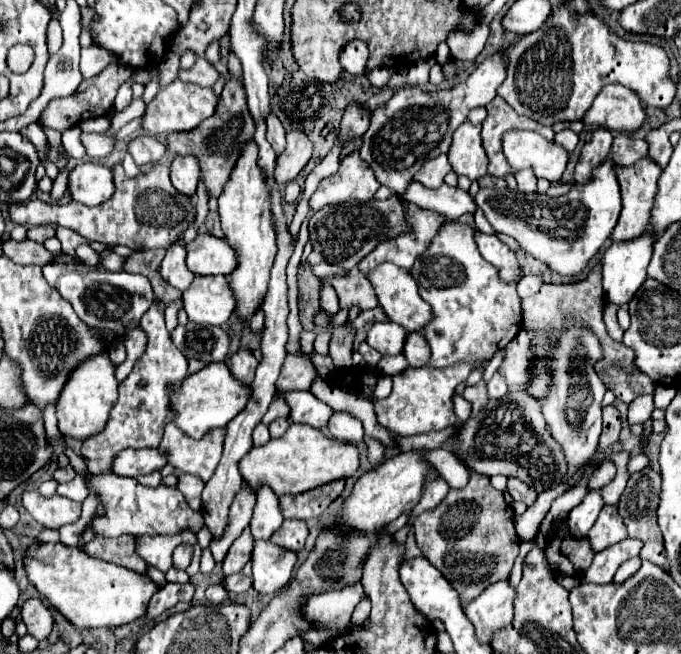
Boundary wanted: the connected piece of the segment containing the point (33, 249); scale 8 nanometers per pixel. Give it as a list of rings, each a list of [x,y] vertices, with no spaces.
[[[8,240],[4,242],[4,254],[10,256],[10,260],[18,262],[18,264],[52,264],[58,260],[56,254],[48,252],[44,248],[44,244],[36,244],[32,240],[24,240],[24,242],[16,242],[16,240]]]

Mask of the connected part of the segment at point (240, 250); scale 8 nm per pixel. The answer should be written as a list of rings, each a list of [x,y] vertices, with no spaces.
[[[254,142],[242,150],[242,158],[238,160],[238,166],[234,168],[234,174],[230,176],[230,184],[226,184],[226,190],[218,198],[218,214],[222,220],[222,230],[226,234],[228,246],[236,252],[238,266],[230,274],[230,290],[236,300],[236,314],[242,322],[250,320],[262,306],[268,282],[270,282],[270,270],[276,256],[276,238],[270,222],[270,212],[266,210],[266,184],[262,182],[262,172],[256,164],[258,148]]]

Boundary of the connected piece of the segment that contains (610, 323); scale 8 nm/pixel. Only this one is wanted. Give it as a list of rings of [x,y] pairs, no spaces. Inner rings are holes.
[[[607,305],[604,310],[603,320],[610,337],[617,342],[621,342],[624,335],[624,330],[620,327],[617,320],[617,311],[619,308],[617,306]]]

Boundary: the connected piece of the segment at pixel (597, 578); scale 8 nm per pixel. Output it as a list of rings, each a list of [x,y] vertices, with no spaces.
[[[626,538],[602,552],[598,552],[594,556],[594,562],[592,566],[584,572],[582,576],[582,582],[586,584],[610,584],[618,566],[632,558],[632,556],[638,556],[642,550],[642,542],[638,540],[632,540],[632,538]]]

